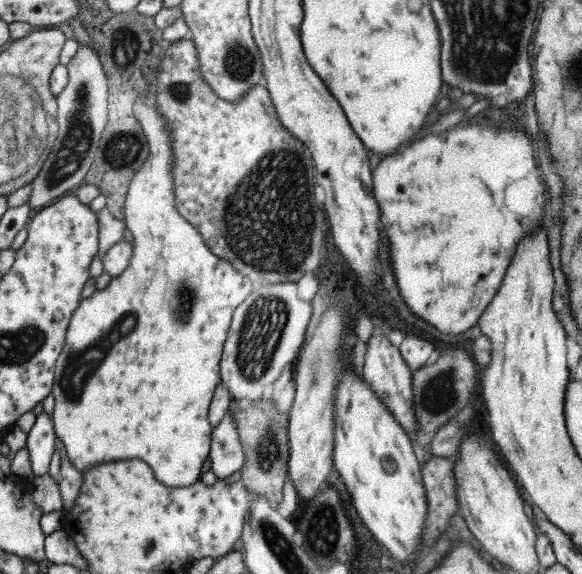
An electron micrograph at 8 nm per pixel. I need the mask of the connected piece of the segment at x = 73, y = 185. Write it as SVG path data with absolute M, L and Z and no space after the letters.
M83 43L83 45L79 46L76 55L67 64L67 69L69 75L68 84L64 91L56 96L56 120L60 127L58 136L56 141L54 141L52 151L43 164L42 170L38 172L38 175L30 183L31 192L29 201L26 203L30 209L42 210L49 207L54 201L73 192L80 185L94 161L101 136L106 127L108 114L108 77L106 76L106 72L104 72L103 63L100 61L99 52L95 50L95 47L91 43Z

